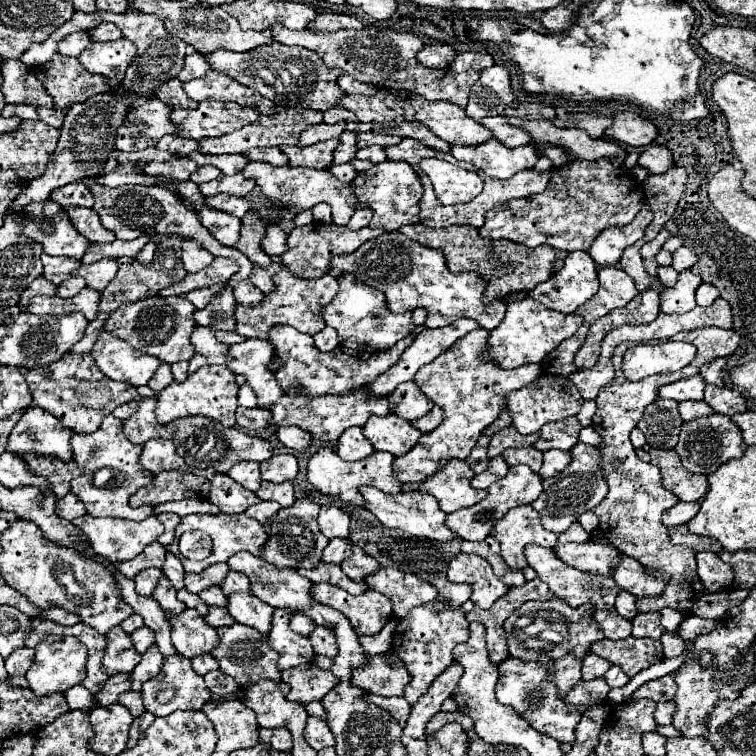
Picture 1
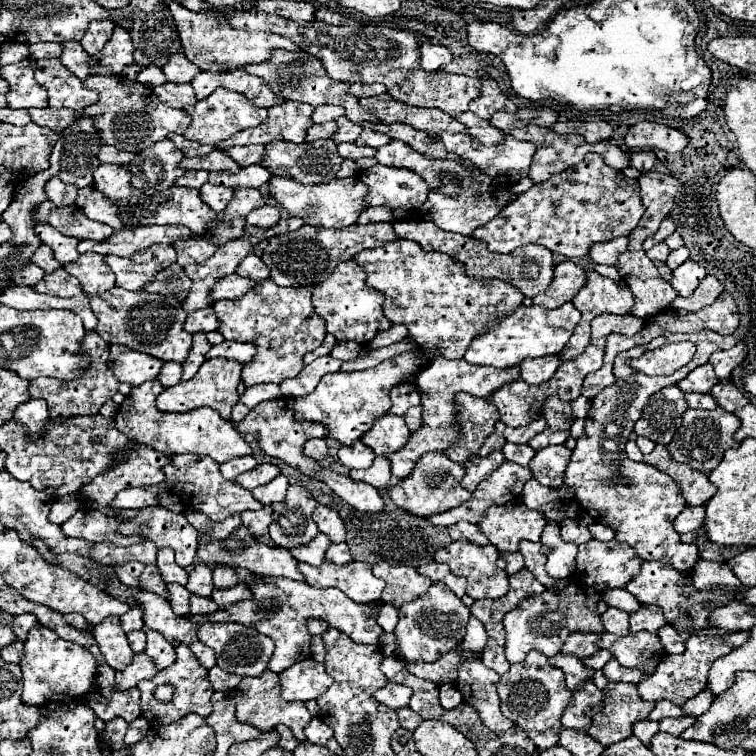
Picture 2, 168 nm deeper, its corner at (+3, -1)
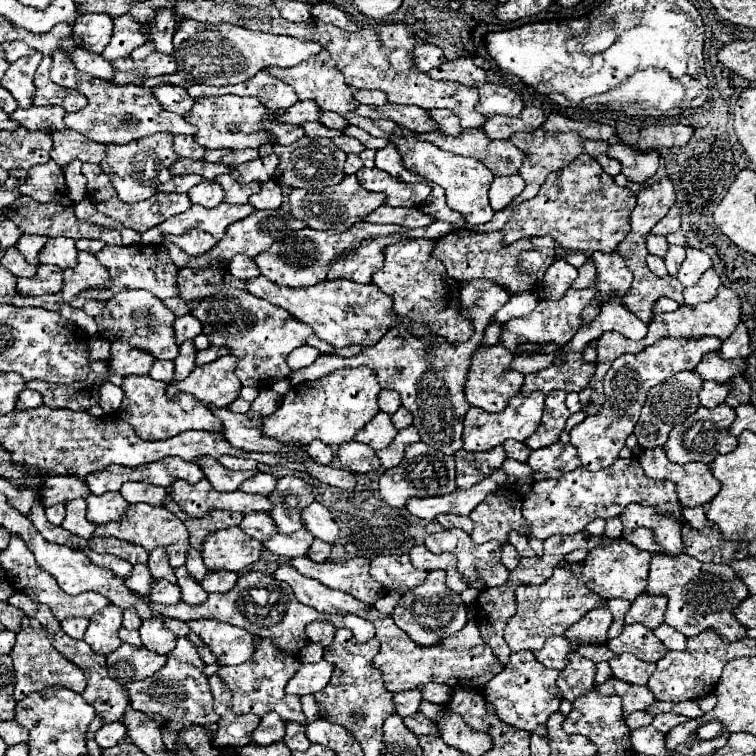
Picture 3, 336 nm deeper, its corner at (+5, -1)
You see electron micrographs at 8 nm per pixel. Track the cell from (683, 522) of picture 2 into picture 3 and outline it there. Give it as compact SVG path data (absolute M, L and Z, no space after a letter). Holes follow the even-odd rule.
M686 507L684 509L684 519L694 529L704 529L704 527L710 525L710 521L708 521L708 517L706 517L706 513L704 513L702 507L692 507L692 509Z

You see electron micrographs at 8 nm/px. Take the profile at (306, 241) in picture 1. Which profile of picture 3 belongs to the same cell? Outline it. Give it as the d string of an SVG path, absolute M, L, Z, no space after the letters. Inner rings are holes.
M360 221L358 225L354 225L352 229L338 233L338 231L312 231L312 229L302 229L296 233L290 233L286 239L276 241L276 245L272 245L266 253L260 253L254 263L260 269L260 275L272 279L272 283L280 285L280 287L308 287L308 285L316 285L320 281L326 279L326 271L330 267L330 261L336 259L338 255L342 255L346 249L350 249L356 241L362 239L370 239L374 235L390 235L390 233L406 233L410 237L422 237L422 239L440 239L444 237L448 231L452 231L452 225L448 225L446 221L434 221L428 227L418 227L418 229L404 229L400 225L376 225L376 223L368 223L368 221Z

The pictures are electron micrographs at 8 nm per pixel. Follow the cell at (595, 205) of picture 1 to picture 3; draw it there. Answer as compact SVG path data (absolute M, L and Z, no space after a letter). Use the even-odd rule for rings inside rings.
M576 157L568 167L554 171L546 177L538 195L516 207L508 205L494 213L492 221L474 227L478 233L494 229L504 231L504 243L510 245L522 237L552 235L566 251L616 251L618 243L628 235L630 213L636 205L636 195L628 187L618 187L614 179L600 169L600 165L588 157Z

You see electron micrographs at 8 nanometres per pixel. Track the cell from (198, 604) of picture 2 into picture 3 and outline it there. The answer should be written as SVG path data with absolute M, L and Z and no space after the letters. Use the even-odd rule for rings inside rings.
M182 565L182 567L176 567L174 569L176 577L178 577L178 587L182 591L182 599L190 605L196 605L196 603L204 603L208 599L208 593L202 589L202 585L188 575L188 569Z

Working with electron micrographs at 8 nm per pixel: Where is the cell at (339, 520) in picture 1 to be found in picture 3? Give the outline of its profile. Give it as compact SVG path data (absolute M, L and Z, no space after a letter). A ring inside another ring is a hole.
M314 501L306 509L302 509L300 521L314 537L318 537L326 543L334 543L338 539L338 525L330 517L330 511L324 505L320 505L318 501Z

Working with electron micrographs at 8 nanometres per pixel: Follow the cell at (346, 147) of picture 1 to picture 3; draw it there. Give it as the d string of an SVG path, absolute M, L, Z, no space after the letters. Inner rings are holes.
M330 111L320 113L320 123L324 123L330 129L340 129L340 131L348 125L348 121L342 115L336 115L336 113L330 113Z

